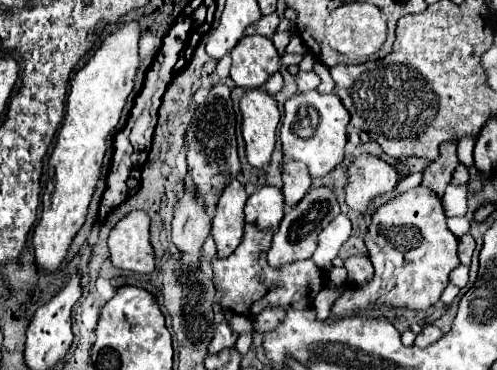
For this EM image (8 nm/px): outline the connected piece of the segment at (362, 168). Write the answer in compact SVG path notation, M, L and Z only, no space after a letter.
M366 153L354 159L348 173L350 173L350 181L346 187L346 203L354 211L360 211L362 215L368 213L372 201L378 195L390 193L398 183L398 175L394 167Z

